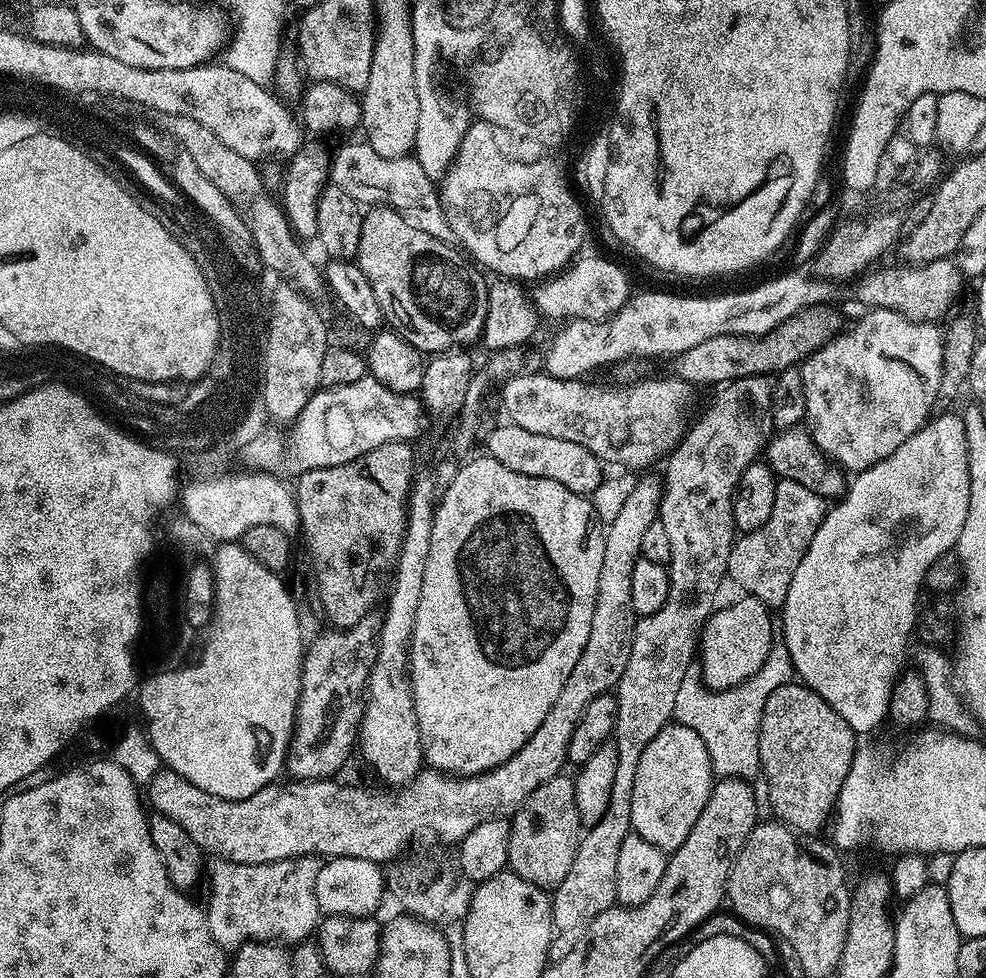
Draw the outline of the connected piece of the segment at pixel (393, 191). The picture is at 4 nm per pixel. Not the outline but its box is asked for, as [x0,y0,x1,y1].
[329,141,459,247]

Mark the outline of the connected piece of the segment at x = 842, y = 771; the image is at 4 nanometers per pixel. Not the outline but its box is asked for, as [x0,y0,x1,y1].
[758,682,858,834]

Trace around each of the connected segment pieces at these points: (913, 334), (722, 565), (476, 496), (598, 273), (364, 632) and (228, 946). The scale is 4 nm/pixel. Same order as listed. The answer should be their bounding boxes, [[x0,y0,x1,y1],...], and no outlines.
[[799,308,944,473],[548,375,774,961],[410,454,606,776],[534,256,632,321],[286,615,378,781],[206,855,322,950]]

